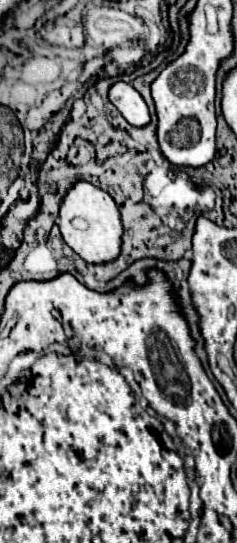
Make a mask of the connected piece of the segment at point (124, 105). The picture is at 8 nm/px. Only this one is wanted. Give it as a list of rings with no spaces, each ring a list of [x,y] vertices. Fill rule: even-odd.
[[[118,81],[110,87],[110,101],[122,113],[122,117],[134,127],[146,127],[150,123],[150,111],[142,95],[124,81]]]

